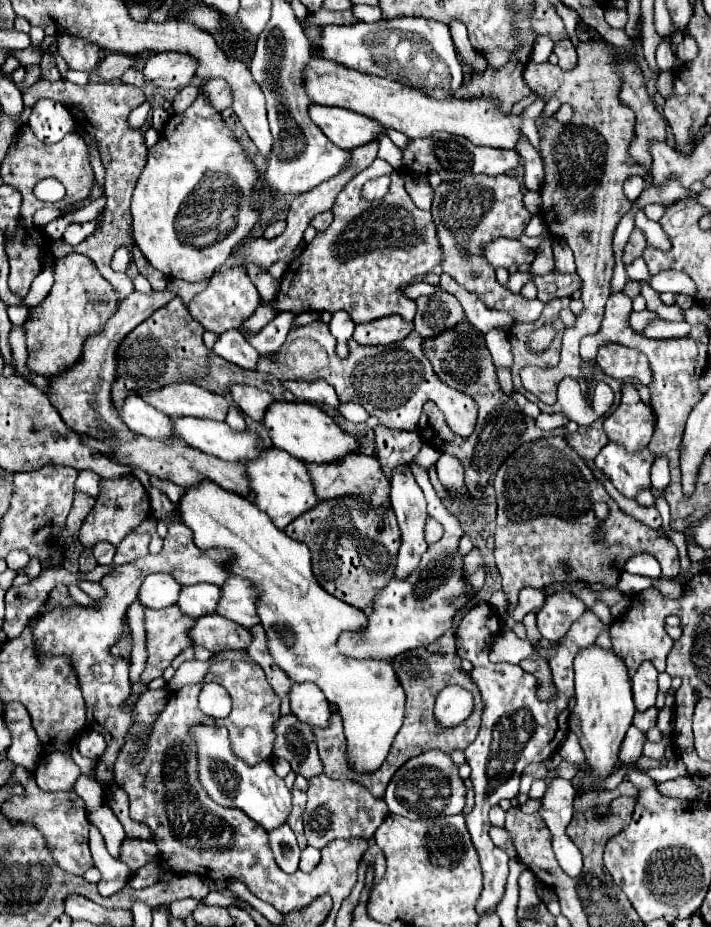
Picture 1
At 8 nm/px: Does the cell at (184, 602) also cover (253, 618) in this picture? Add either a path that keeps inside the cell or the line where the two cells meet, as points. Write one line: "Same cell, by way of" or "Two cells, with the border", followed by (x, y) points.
Two cells, with the border (215, 613), (219, 598), (221, 597), (221, 587)

